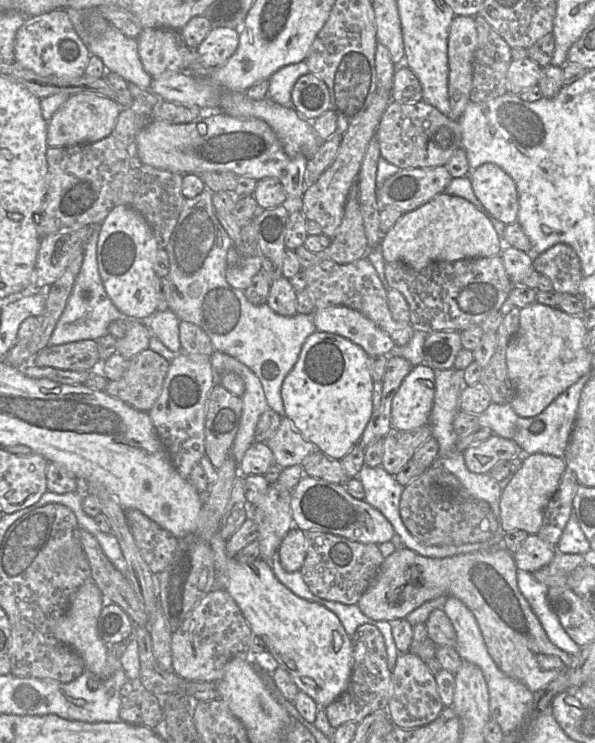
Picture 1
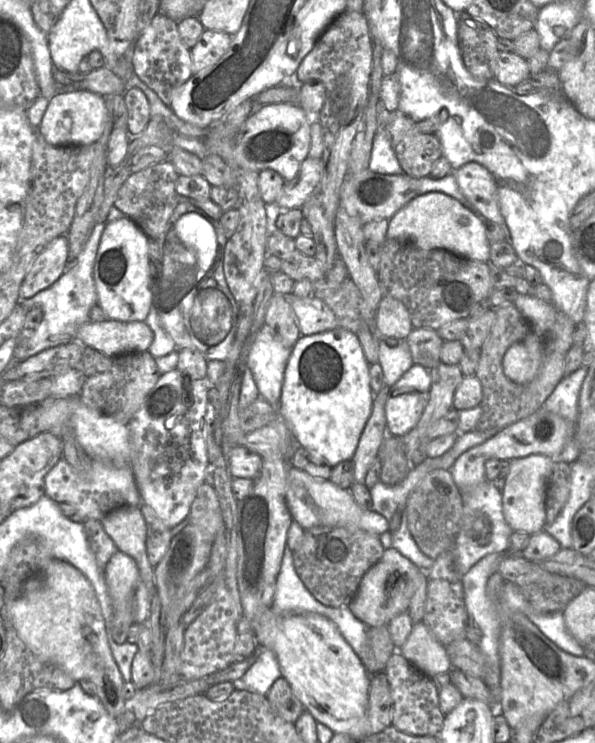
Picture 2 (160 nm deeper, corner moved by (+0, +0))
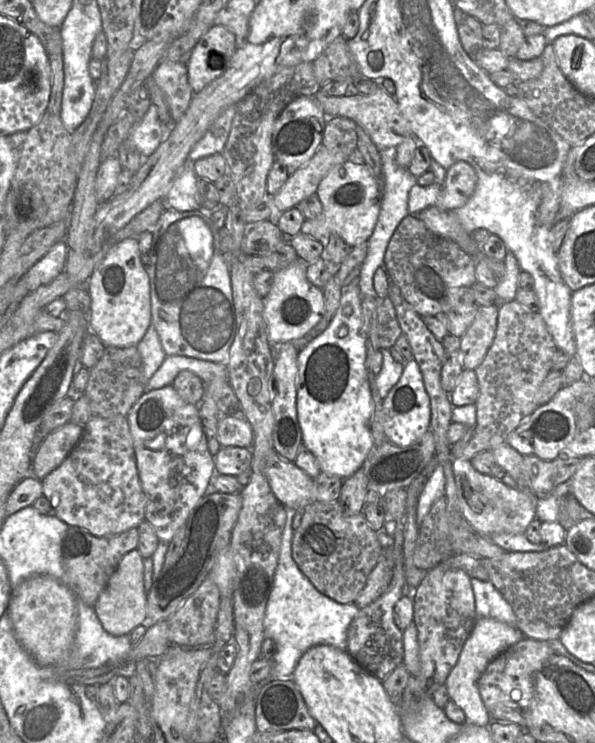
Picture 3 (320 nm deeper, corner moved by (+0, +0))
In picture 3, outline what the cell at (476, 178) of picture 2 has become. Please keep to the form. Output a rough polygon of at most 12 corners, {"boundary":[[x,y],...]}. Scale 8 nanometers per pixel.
{"boundary":[[468,162],[446,171],[436,206],[456,210],[474,193],[476,172]]}

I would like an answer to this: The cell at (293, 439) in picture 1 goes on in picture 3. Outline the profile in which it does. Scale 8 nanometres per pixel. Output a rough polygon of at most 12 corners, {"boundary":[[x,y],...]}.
{"boundary":[[238,415],[220,417],[221,447],[251,448],[249,422]]}

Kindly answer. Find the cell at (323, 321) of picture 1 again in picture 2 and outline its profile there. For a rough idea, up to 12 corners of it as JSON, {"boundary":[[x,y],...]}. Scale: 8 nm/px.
{"boundary":[[287,295],[301,335],[337,327],[329,306],[316,297]]}

